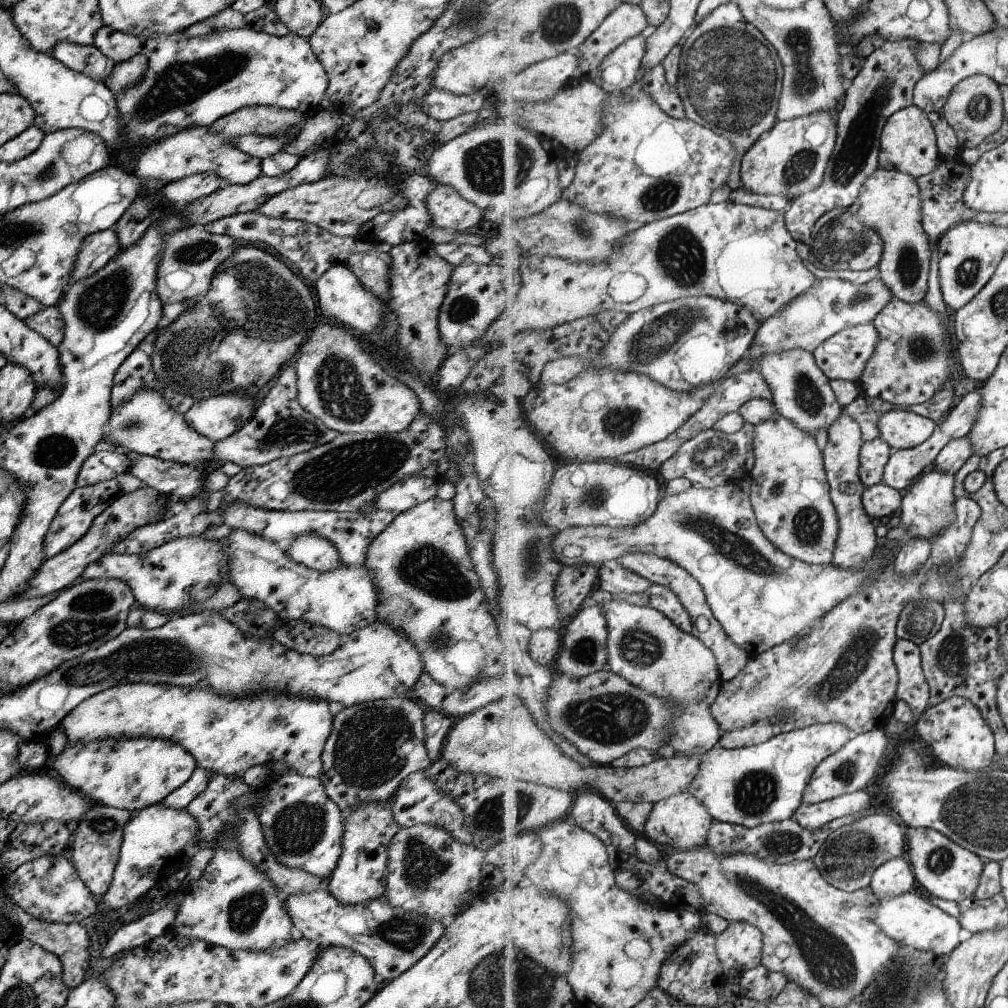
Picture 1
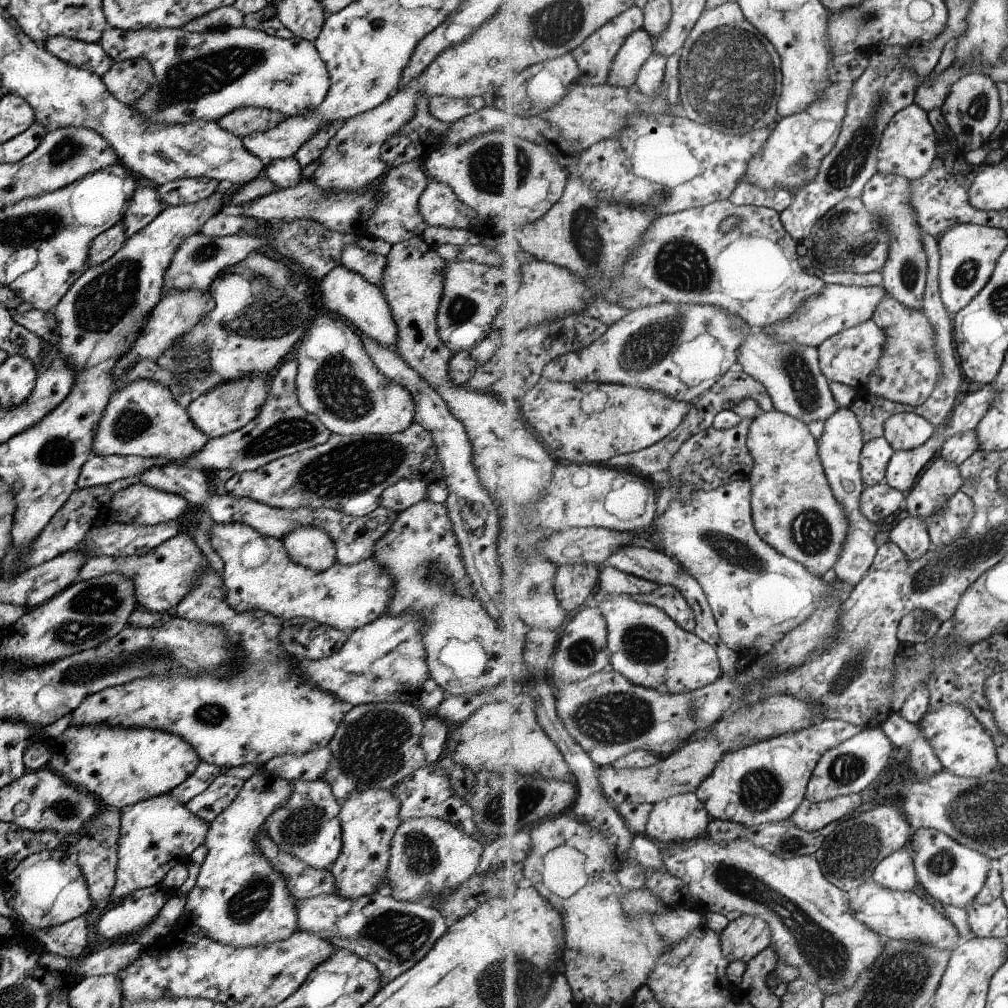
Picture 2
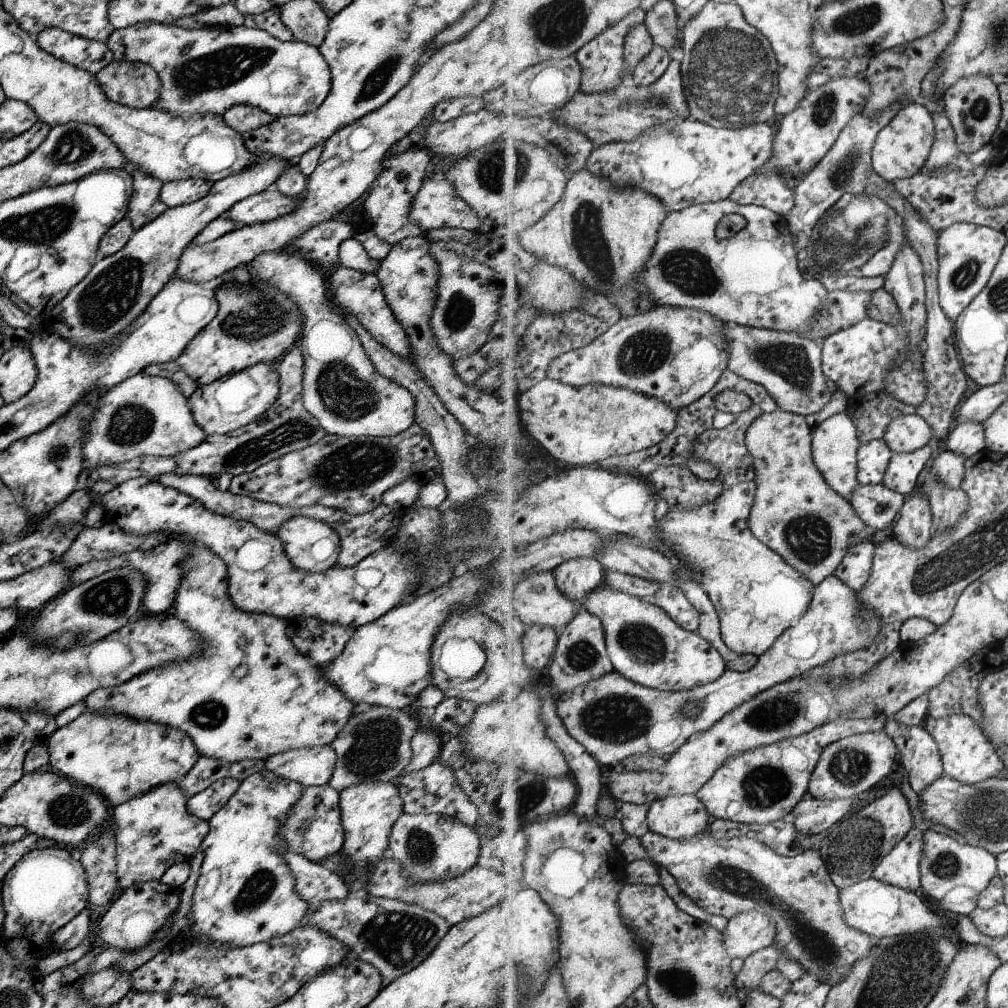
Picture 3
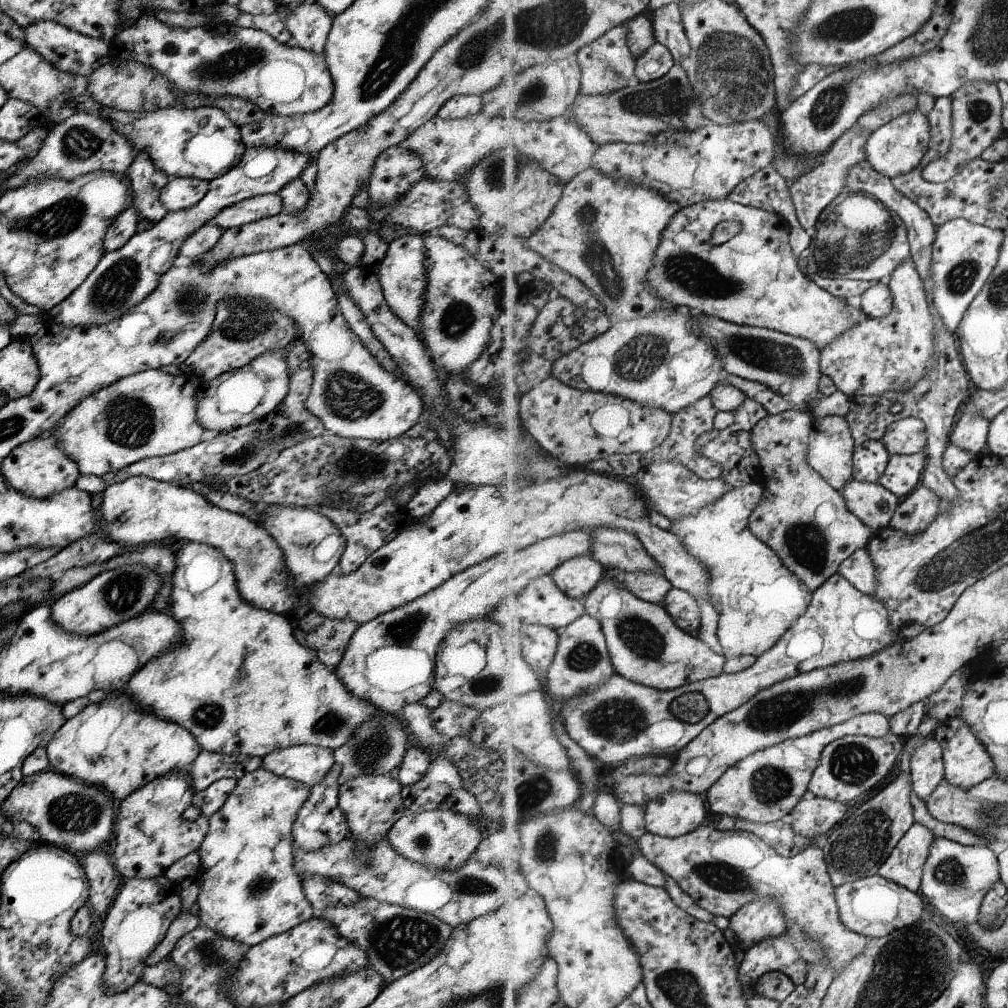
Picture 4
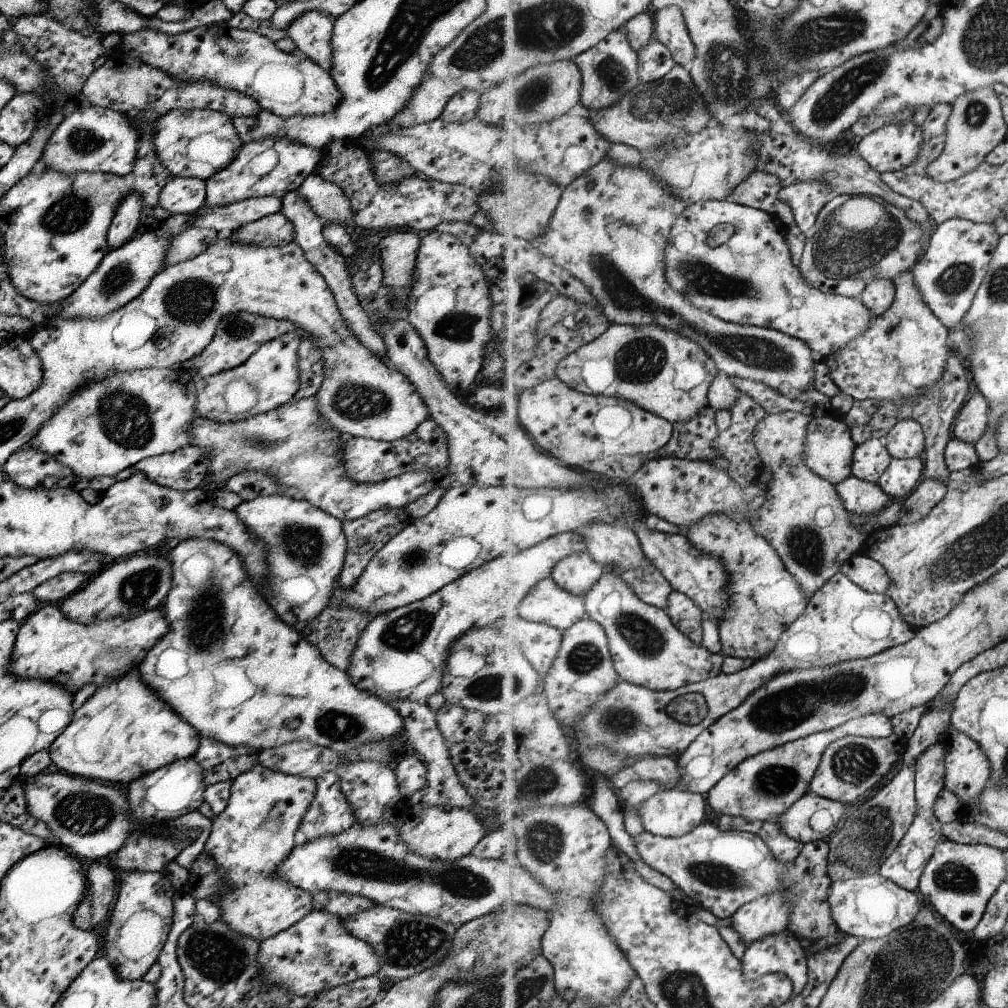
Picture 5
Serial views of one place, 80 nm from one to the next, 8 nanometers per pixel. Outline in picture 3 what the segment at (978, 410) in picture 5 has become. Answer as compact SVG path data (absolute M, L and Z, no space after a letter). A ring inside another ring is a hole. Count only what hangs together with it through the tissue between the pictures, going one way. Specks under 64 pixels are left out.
M983 423L956 424L947 438L946 448L962 457L975 457L986 450L985 435Z

